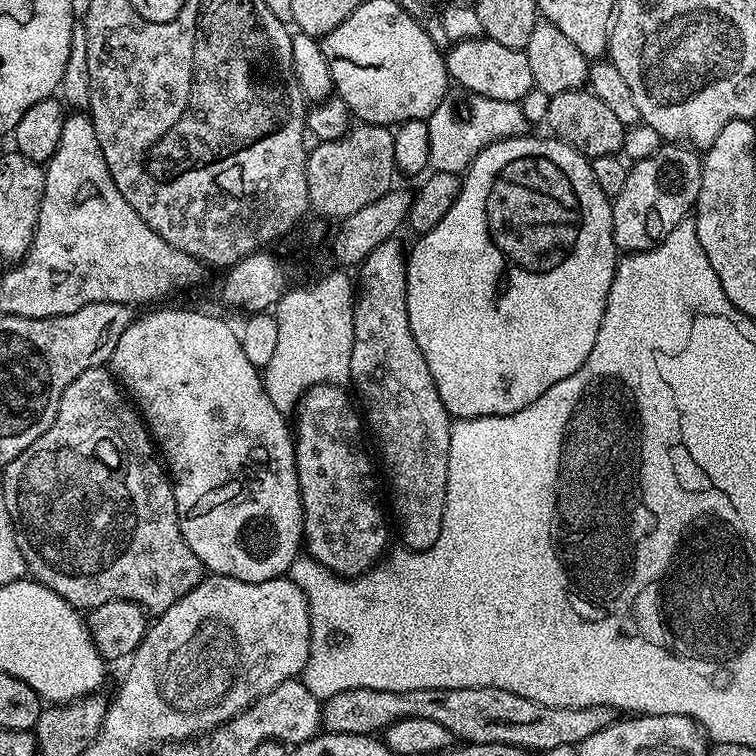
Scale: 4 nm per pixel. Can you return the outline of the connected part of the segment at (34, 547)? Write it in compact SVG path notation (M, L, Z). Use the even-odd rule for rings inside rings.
M107 367L86 370L78 374L78 378L70 382L70 386L66 386L62 394L62 402L58 406L58 414L50 430L46 430L42 438L30 442L30 446L26 446L26 450L22 450L22 454L18 454L14 462L3 468L2 476L4 476L2 486L6 490L6 510L10 510L10 522L14 522L14 530L18 534L18 546L22 546L22 558L26 558L28 576L37 580L39 584L45 584L62 598L66 598L66 602L70 602L75 608L91 610L102 606L102 602L129 600L142 605L149 613L159 614L174 606L174 602L178 602L178 598L186 595L191 588L198 586L198 582L205 575L204 565L194 554L194 550L186 546L182 538L172 482L165 465L158 459L154 441L139 411L126 399L121 385Z

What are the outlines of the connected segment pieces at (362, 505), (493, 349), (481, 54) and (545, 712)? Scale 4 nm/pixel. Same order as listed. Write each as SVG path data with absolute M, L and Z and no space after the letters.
M322 384L304 392L294 409L294 443L298 486L304 507L304 540L307 555L331 572L335 572L337 576L355 578L363 576L365 572L381 563L385 555L384 547L388 544L388 528L384 525L380 496L376 493L376 476L372 473L372 460L364 449L365 429L362 427L362 416L357 405L356 408L352 405L353 397L348 397L344 391L345 389L338 385Z
M532 135L511 136L479 152L468 171L463 173L460 193L454 206L446 210L446 218L442 218L438 226L423 233L412 252L410 248L406 256L406 310L410 318L410 330L418 342L418 350L422 350L426 358L426 366L430 366L434 386L438 386L438 394L449 416L453 418L473 420L479 416L505 416L521 412L526 406L538 402L538 398L542 398L542 394L546 394L554 382L570 378L570 374L574 374L574 370L578 370L582 362L590 358L590 350L594 350L594 338L598 338L598 326L602 326L618 263L618 249L612 233L612 200L602 194L602 186L598 186L598 178L594 178L589 157L558 139Z
M487 38L457 40L447 49L448 75L465 88L465 93L486 98L498 98L501 102L520 102L534 85L530 74L530 62L522 50L510 49Z
M366 687L358 690L342 691L326 700L321 707L321 725L325 731L332 733L362 733L373 735L388 728L394 721L402 718L427 718L446 727L453 737L465 743L481 744L489 742L506 742L518 745L525 750L539 752L542 749L553 749L554 746L579 746L590 738L590 734L598 734L598 730L606 730L606 726L616 723L618 713L610 706L582 706L567 708L566 706L542 706L532 699L522 698L508 690L498 687L434 687L433 689L410 691L376 691Z

